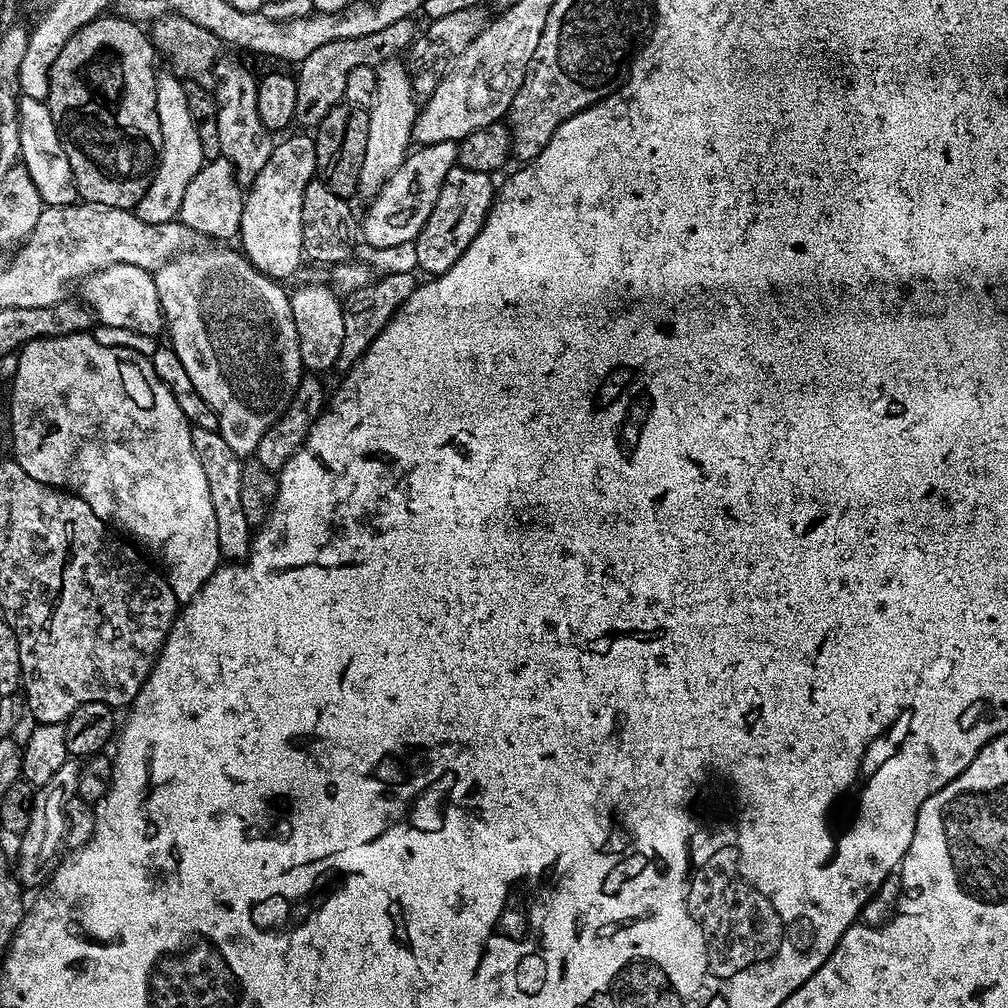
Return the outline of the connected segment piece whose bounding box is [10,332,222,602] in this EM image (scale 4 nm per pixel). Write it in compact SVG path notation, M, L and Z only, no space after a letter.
M75 332L65 336L51 336L35 340L25 344L19 351L20 361L18 362L17 373L11 378L12 387L12 436L20 447L18 462L30 478L38 478L38 482L48 484L51 488L58 488L71 492L74 496L80 496L98 514L103 524L113 529L121 528L133 536L131 539L137 545L145 544L152 552L160 552L160 560L164 563L163 571L166 573L168 584L174 590L177 601L187 602L192 600L202 586L221 567L222 557L218 546L218 522L214 519L214 506L210 502L210 486L206 486L206 473L198 463L198 454L194 454L194 442L192 441L193 425L188 423L187 418L182 414L182 406L174 398L172 391L166 387L150 370L146 371L141 361L134 352L121 352L115 348L102 346L95 335L88 332Z

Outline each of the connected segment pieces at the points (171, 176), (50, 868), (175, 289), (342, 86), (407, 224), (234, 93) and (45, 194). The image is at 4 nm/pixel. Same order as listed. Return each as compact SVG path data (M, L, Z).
M171 70L159 73L156 82L156 109L158 126L162 130L160 162L156 165L156 177L150 182L146 194L142 194L134 209L136 216L147 224L170 222L179 217L182 206L180 196L186 194L186 186L190 186L194 174L198 174L198 170L206 162L196 123L190 114L190 106L186 106L184 86L185 81L175 76Z
M70 758L62 764L62 770L58 770L48 782L39 785L35 791L29 826L18 836L20 853L16 856L16 864L14 860L14 875L25 889L36 887L39 889L47 885L52 873L56 870L58 857L61 855L60 848L65 847L67 834L66 804L69 799L77 796L80 765L79 761Z
M197 250L194 252L181 252L174 257L166 266L157 268L154 275L158 286L158 302L162 302L162 310L166 321L166 336L169 336L170 347L176 351L194 390L210 406L210 410L216 412L218 418L218 430L222 438L241 458L248 458L255 453L258 442L262 442L262 434L270 430L278 422L281 414L288 409L288 404L296 397L296 387L300 384L302 373L305 371L304 363L300 357L300 347L298 346L298 330L294 326L294 314L292 313L292 298L286 291L283 292L281 285L277 281L271 280L253 267L239 251L236 252L204 252Z
M411 19L391 23L374 34L367 34L360 38L342 38L340 41L327 42L318 47L309 57L298 64L300 73L295 73L294 79L298 90L298 106L296 107L295 123L320 124L328 116L328 111L344 100L346 90L346 74L354 70L354 66L371 64L379 66L387 60L397 59L401 54L407 53L412 47L412 41L418 35L418 28L412 25Z
M457 141L434 142L409 151L408 156L398 166L398 170L378 190L378 194L367 201L368 209L362 212L362 240L372 248L400 248L403 244L411 245L417 234L426 226L426 218L430 218L430 210L434 210L434 202L438 202L438 194L442 194L442 182L446 182L446 174L457 167Z
M228 64L218 76L214 89L216 117L218 118L218 146L220 156L232 163L236 180L241 186L250 186L258 178L258 170L266 166L274 147L273 133L258 118L257 77L251 76L240 64Z
M21 95L18 114L19 163L23 164L24 169L30 174L30 182L34 182L42 202L50 208L77 203L74 170L70 170L70 158L66 158L64 143L60 140L58 126L54 126L54 118L47 103L38 98Z

